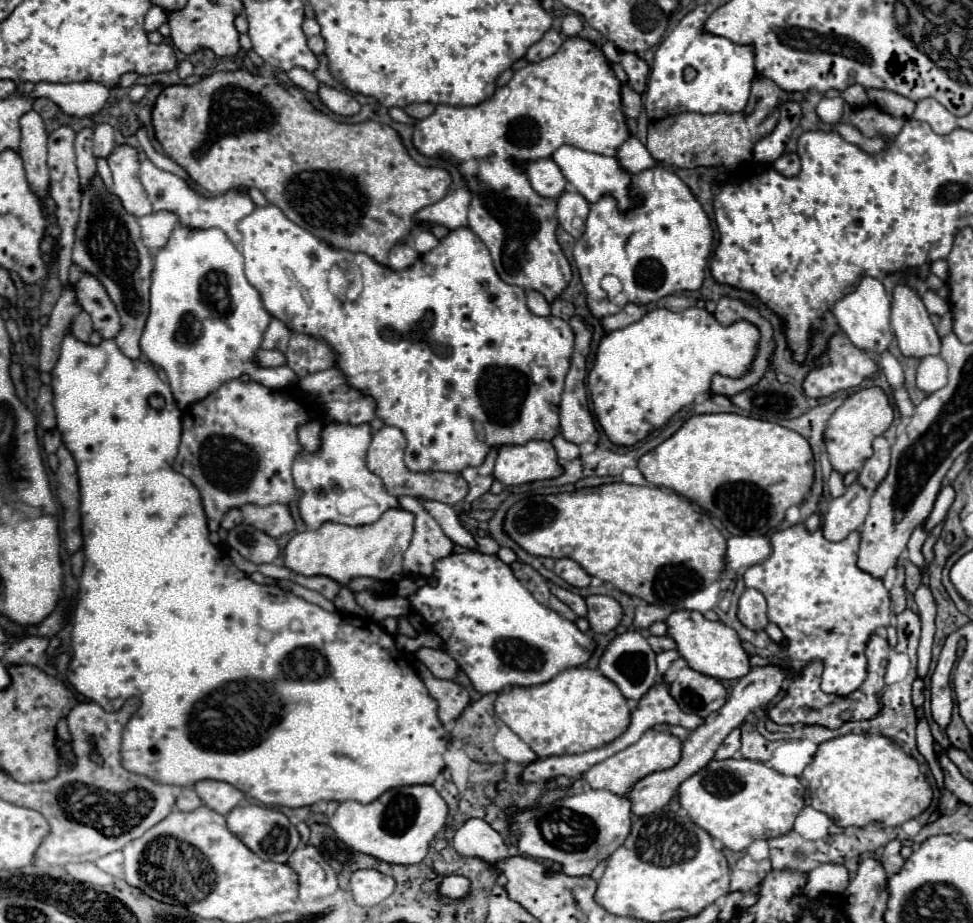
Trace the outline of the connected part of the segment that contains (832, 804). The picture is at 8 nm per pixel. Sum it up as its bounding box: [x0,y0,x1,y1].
[803,735,933,827]

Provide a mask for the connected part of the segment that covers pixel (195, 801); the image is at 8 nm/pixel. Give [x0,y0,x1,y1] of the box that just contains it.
[177,787,203,811]

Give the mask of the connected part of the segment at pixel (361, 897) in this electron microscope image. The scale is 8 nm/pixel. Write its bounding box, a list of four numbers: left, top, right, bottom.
[349,869,395,907]

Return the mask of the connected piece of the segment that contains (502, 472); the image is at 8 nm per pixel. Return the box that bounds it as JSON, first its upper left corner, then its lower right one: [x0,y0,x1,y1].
[495,441,563,485]

